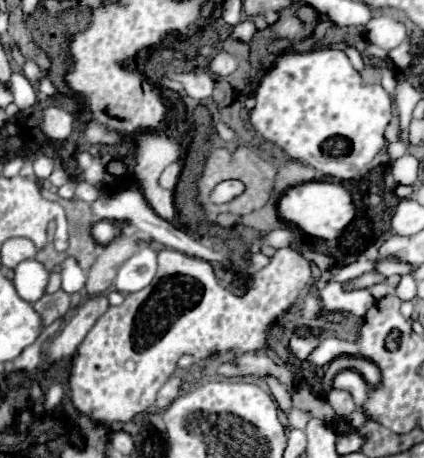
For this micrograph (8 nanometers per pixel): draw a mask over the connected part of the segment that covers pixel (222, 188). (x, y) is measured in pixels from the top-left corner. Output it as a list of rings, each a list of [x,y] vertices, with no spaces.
[[[228,179],[228,181],[218,183],[218,185],[212,189],[210,199],[212,199],[212,203],[228,203],[228,201],[232,201],[234,197],[238,197],[242,191],[244,191],[244,183],[242,183],[242,181],[238,181],[238,179]]]

